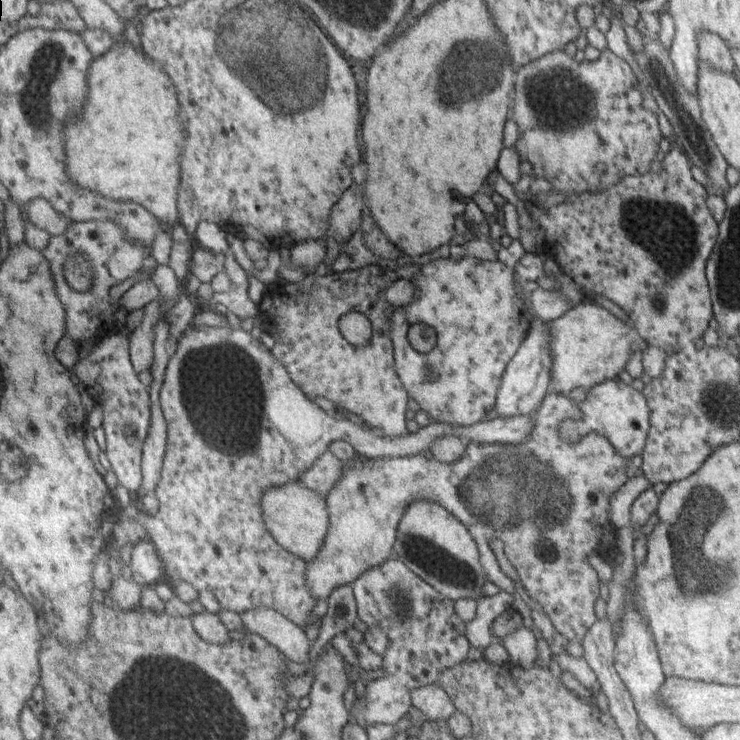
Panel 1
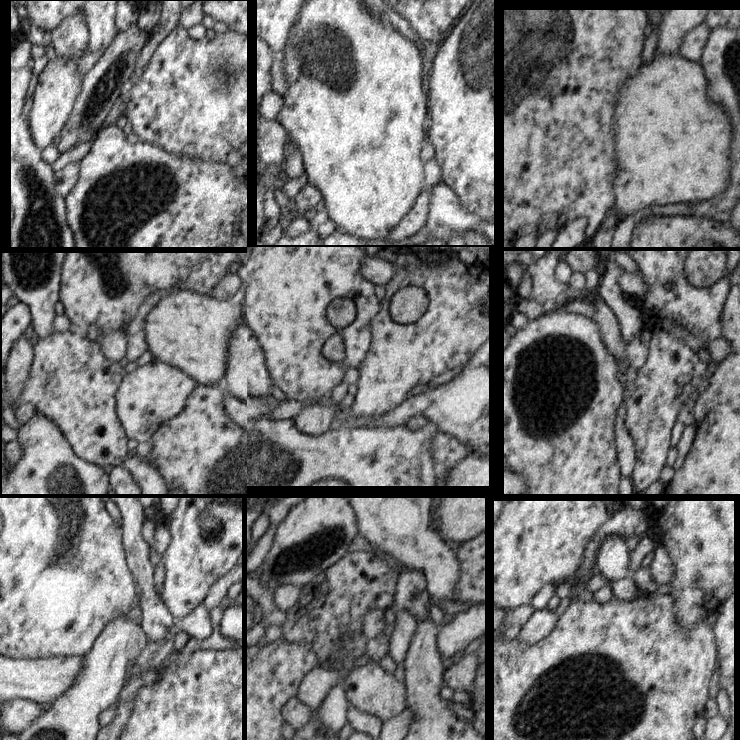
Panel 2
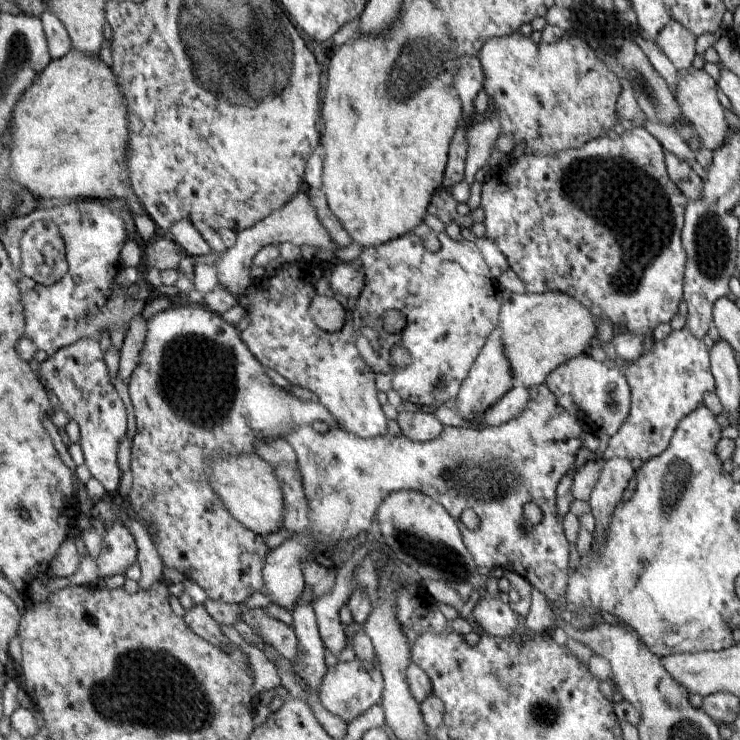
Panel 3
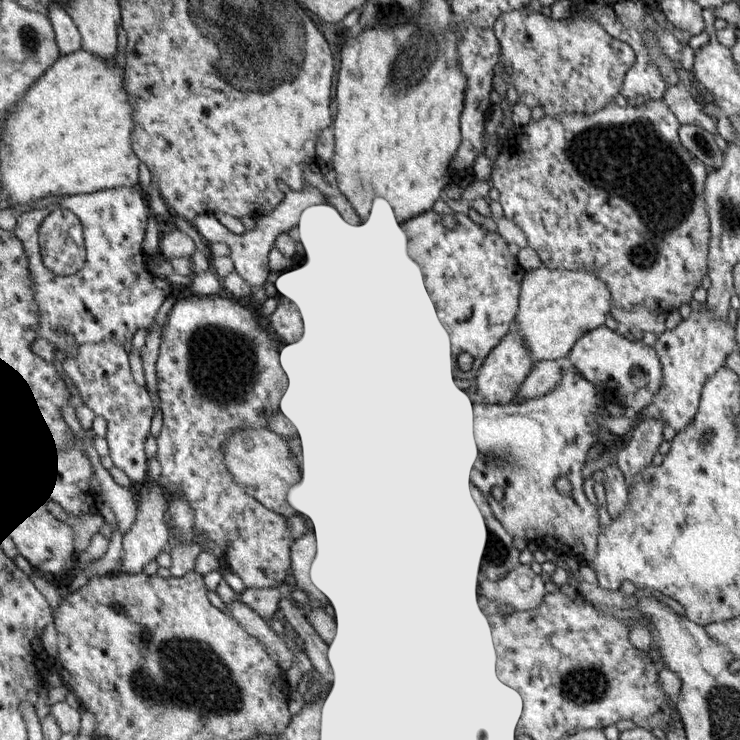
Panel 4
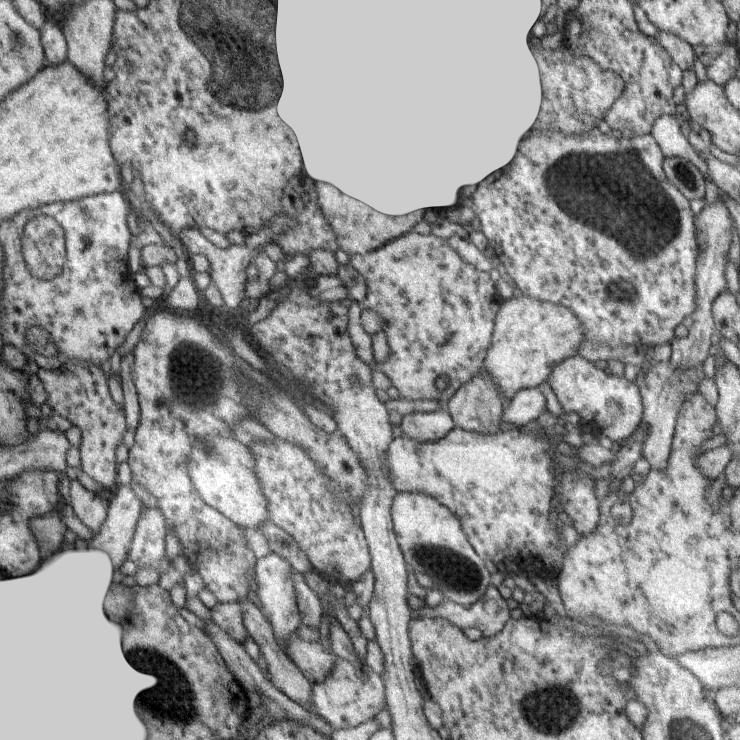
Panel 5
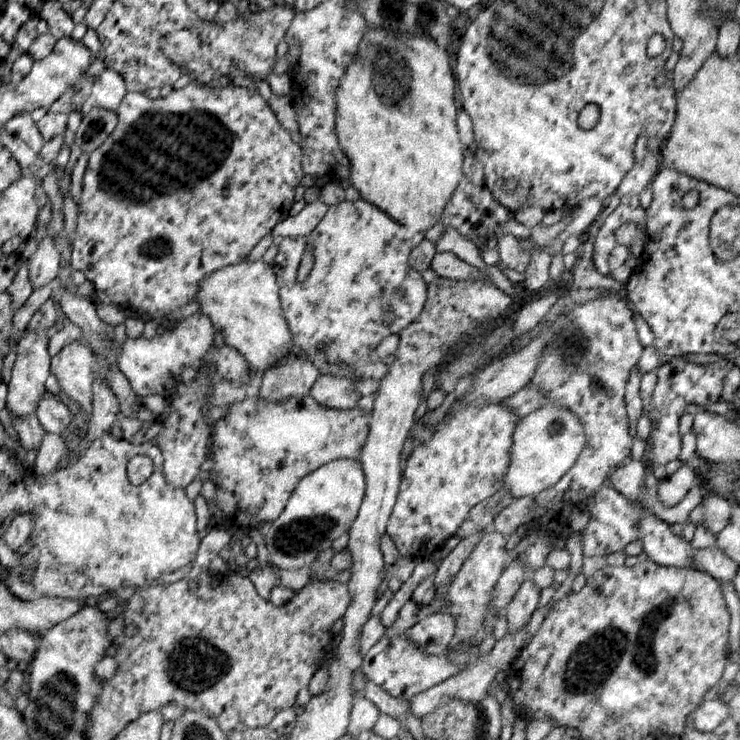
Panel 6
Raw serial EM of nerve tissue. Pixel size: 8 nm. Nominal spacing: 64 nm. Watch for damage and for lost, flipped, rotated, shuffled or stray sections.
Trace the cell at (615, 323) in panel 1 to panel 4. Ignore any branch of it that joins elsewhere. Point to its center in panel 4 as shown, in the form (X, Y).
(558, 307)

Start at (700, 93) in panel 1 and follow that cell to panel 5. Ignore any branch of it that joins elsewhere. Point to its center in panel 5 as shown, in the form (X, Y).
(707, 106)

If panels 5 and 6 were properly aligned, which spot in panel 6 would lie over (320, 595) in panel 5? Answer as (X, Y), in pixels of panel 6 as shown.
(436, 566)

